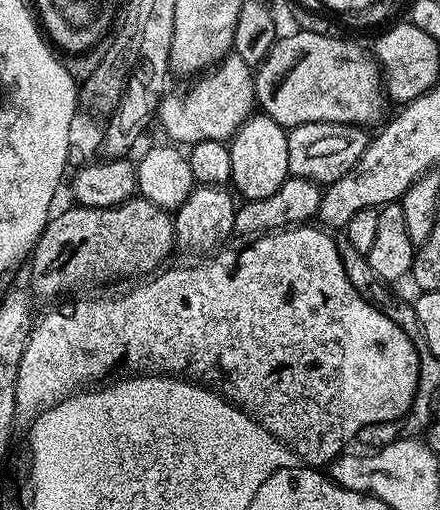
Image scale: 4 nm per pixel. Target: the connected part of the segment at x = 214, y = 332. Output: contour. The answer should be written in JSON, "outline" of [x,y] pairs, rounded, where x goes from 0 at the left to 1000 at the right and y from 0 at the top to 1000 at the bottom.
{"outline":[[[691,439],[593,459],[573,465],[564,475],[570,476],[548,484],[545,490],[500,488],[464,504],[470,508],[448,516],[445,522],[370,525],[370,545],[352,545],[352,553],[289,567],[284,580],[270,582],[270,592],[195,590],[180,592],[170,600],[148,596],[148,606],[130,612],[118,604],[102,606],[100,616],[91,624],[86,618],[84,629],[70,641],[61,680],[48,698],[48,722],[39,722],[43,790],[123,790],[130,776],[150,775],[155,767],[170,761],[159,761],[159,757],[170,757],[177,749],[198,749],[205,741],[225,741],[232,733],[248,731],[259,718],[275,716],[277,710],[289,718],[350,722],[355,727],[386,729],[398,737],[418,733],[427,743],[459,745],[470,753],[489,753],[489,747],[500,741],[507,751],[516,753],[518,769],[514,771],[523,786],[543,792],[550,790],[548,784],[557,784],[555,802],[570,818],[584,822],[611,849],[636,859],[650,875],[659,875],[682,908],[718,918],[734,918],[759,906],[791,880],[793,871],[805,865],[807,853],[825,835],[859,827],[889,827],[895,820],[918,816],[934,796],[943,767],[952,763],[952,700],[943,688],[943,676],[900,631],[884,627],[884,620],[875,620],[864,602],[836,592],[820,569],[798,555],[798,545],[789,539],[791,516],[766,494],[759,465],[723,441]]]}

